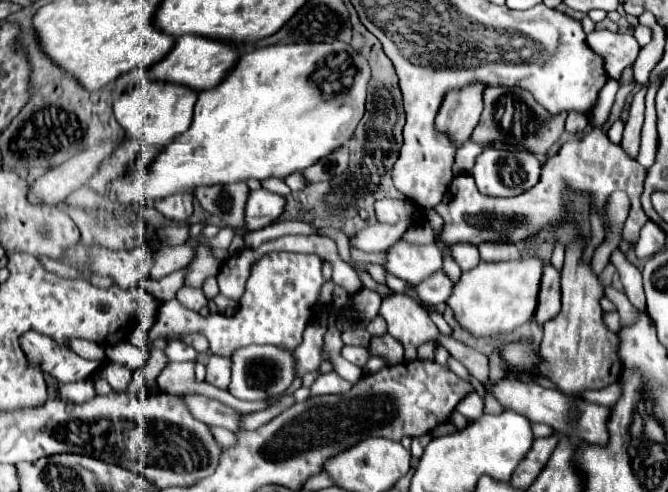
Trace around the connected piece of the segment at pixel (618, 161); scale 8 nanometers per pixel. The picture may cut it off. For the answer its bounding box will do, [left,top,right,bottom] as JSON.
[435,125,647,245]

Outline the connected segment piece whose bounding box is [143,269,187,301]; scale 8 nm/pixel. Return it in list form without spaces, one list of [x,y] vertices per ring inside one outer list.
[[[181,269],[155,281],[146,279],[143,281],[145,290],[161,301],[169,301],[175,298],[177,291],[184,286],[186,269]]]

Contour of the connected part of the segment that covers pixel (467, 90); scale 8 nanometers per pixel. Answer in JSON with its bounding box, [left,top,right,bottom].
[435,81,485,145]

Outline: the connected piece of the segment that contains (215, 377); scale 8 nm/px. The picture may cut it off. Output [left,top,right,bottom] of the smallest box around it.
[207,355,231,389]

